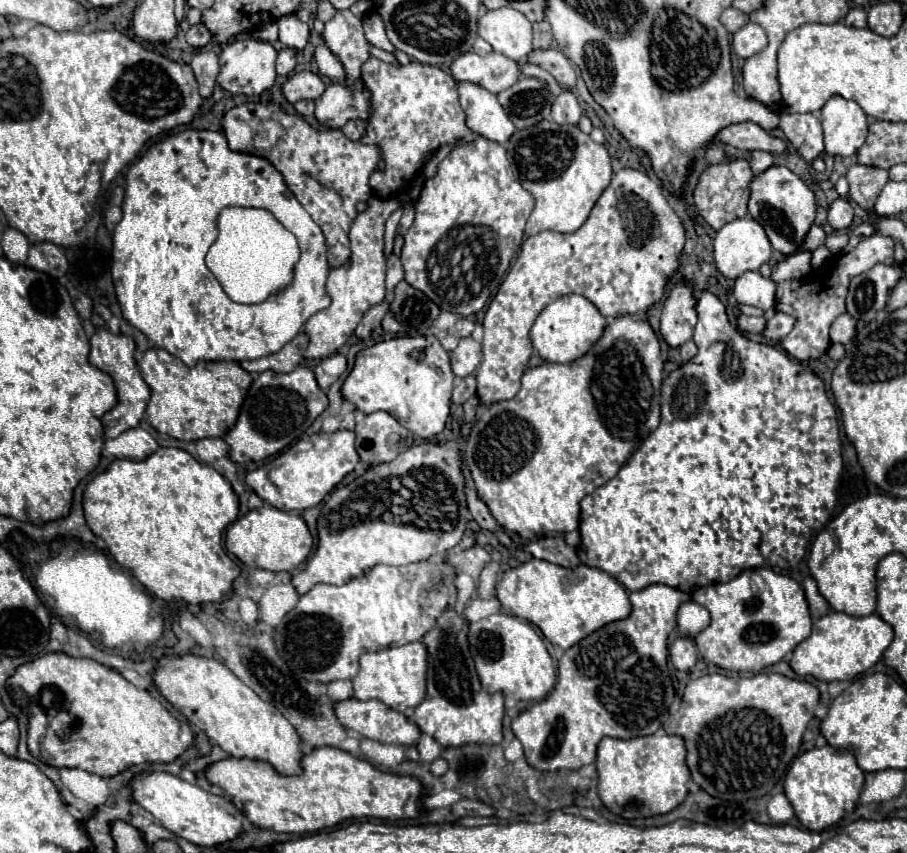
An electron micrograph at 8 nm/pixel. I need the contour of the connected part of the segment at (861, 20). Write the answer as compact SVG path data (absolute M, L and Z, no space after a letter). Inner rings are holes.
M852 7L844 19L848 27L866 27L866 11L860 7Z

